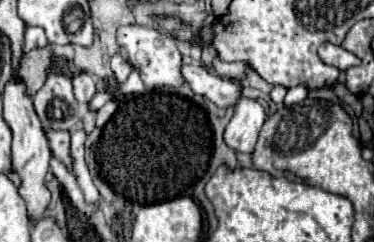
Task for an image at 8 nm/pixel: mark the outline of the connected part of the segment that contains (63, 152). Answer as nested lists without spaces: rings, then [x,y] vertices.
[[[44,128],[46,138],[50,142],[50,150],[54,154],[54,158],[58,158],[60,162],[66,164],[66,168],[72,170],[72,158],[70,158],[70,134],[68,132],[58,132],[58,130],[50,130]]]

